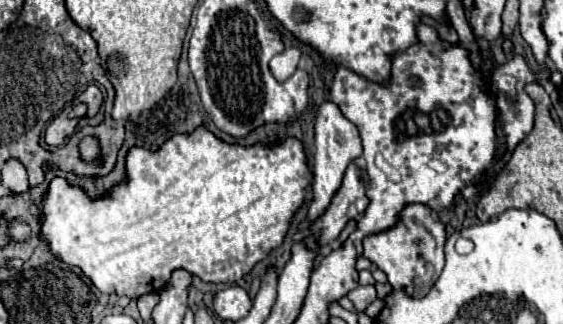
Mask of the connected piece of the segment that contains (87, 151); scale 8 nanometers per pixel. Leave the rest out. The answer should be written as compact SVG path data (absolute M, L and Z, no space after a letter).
M83 138L81 140L81 156L83 156L83 160L93 160L97 154L99 154L97 140L95 138Z

